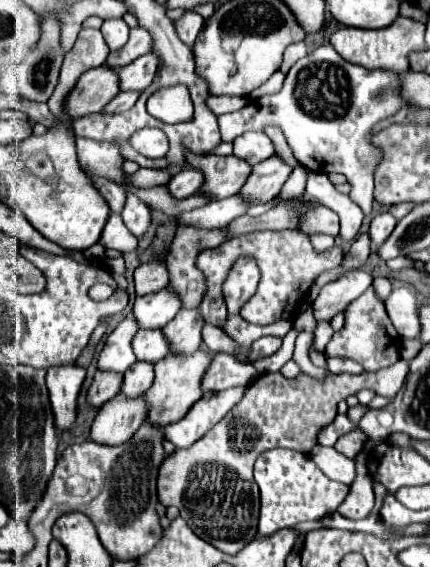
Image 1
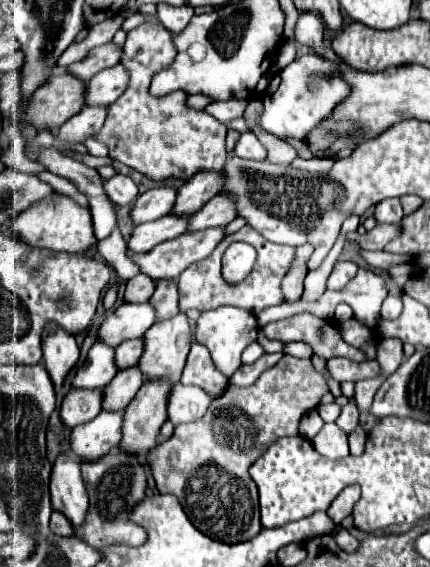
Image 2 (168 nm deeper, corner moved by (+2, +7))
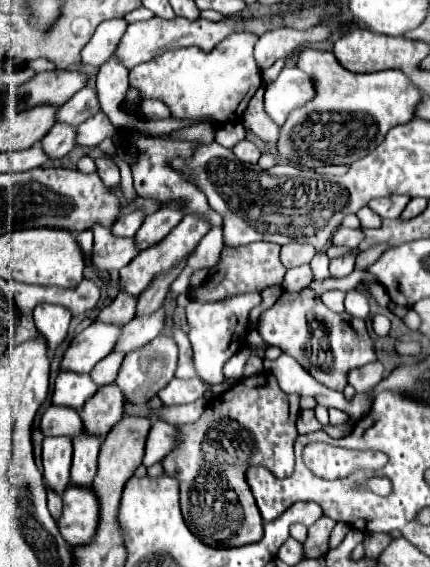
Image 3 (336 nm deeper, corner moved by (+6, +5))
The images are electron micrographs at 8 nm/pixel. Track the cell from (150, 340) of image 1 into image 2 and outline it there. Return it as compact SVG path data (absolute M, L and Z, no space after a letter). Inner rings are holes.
M143 338L125 340L125 342L121 342L121 346L117 346L117 350L115 350L117 366L119 366L121 370L131 368L131 366L137 366L137 358L141 358L141 354L143 354Z

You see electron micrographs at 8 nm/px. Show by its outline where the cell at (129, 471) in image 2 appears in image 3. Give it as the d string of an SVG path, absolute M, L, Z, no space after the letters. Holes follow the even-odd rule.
M69 486L61 498L63 512L57 520L61 536L71 546L87 544L93 538L99 520L99 502L95 494L89 488Z

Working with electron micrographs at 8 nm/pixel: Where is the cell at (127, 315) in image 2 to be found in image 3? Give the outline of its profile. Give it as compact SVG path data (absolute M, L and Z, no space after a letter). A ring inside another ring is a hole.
M103 322L91 324L71 340L69 348L63 354L59 370L81 372L81 374L91 372L93 366L113 350L119 334L121 326L103 324Z

